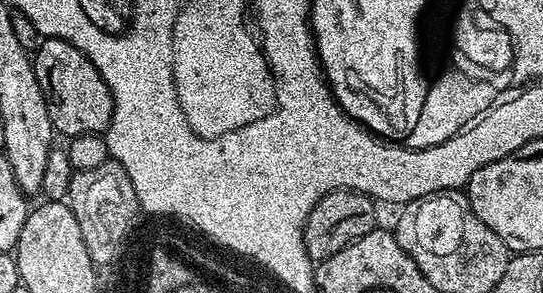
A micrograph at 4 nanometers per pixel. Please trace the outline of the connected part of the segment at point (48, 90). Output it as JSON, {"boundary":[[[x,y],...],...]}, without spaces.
{"boundary":[[[44,38],[32,54],[35,67],[35,79],[39,79],[39,87],[43,87],[43,99],[47,99],[47,111],[51,115],[54,134],[62,138],[104,134],[111,123],[113,114],[113,96],[103,83],[103,75],[95,71],[95,63],[79,51],[79,47],[71,47],[63,39]]]}

